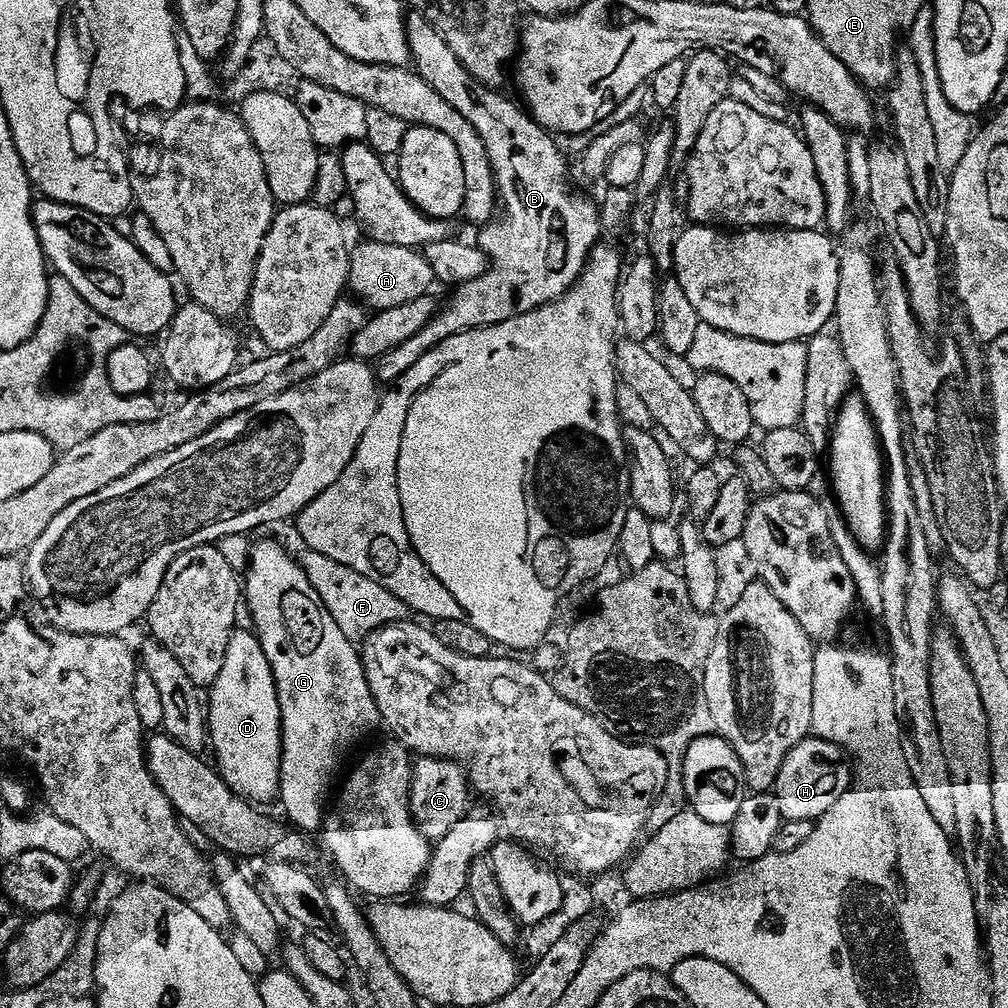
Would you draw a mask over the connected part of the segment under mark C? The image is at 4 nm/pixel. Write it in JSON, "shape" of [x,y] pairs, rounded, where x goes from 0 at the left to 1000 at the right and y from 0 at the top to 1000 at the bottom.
{"shape":[[[418,750],[412,755],[409,768],[409,813],[413,820],[426,833],[434,835],[442,831],[446,823],[466,809],[469,783],[464,767],[449,754],[437,754],[434,750]]]}

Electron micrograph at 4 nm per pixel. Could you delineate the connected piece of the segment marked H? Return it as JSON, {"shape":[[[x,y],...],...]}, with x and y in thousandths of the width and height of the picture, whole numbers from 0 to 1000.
{"shape":[[[809,732],[798,733],[795,738],[788,740],[788,744],[784,744],[784,748],[780,748],[780,756],[776,756],[776,764],[768,783],[779,814],[811,815],[837,791],[838,779],[833,779],[833,774],[829,771],[829,749],[831,743],[828,738]]]}

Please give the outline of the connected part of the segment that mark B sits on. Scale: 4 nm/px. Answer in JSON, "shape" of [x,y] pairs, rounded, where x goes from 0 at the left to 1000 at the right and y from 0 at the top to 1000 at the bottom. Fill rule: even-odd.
{"shape":[[[416,14],[410,17],[403,24],[405,45],[409,51],[408,63],[417,76],[435,89],[435,93],[438,93],[438,97],[442,97],[442,101],[454,109],[454,113],[458,113],[470,129],[474,129],[474,137],[482,147],[492,175],[493,193],[497,200],[495,216],[481,223],[472,237],[473,245],[485,257],[481,271],[455,283],[441,307],[439,305],[407,338],[382,352],[385,357],[410,357],[414,361],[427,347],[455,330],[494,322],[555,298],[571,282],[587,247],[596,237],[597,227],[594,205],[567,194],[567,187],[563,184],[563,163],[555,145],[548,140],[551,139],[549,132],[536,126],[527,114],[503,99],[496,89],[471,79],[424,20]],[[553,207],[557,211],[573,209],[576,213],[579,252],[573,250],[575,254],[569,254],[563,260],[563,266],[558,268],[558,278],[550,280],[546,270],[536,261],[543,253],[540,248],[546,245],[544,228]]]}

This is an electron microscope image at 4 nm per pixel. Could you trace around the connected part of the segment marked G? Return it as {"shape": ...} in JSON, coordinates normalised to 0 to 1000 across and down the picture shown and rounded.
{"shape":[[[262,536],[250,548],[250,558],[246,562],[246,575],[244,571],[244,603],[250,606],[250,615],[252,626],[258,632],[258,640],[264,649],[264,653],[270,662],[270,668],[274,674],[274,684],[276,685],[276,692],[278,693],[278,707],[280,708],[280,720],[282,721],[282,754],[278,757],[278,789],[277,797],[282,797],[282,806],[286,809],[285,816],[289,820],[303,826],[316,826],[323,817],[323,805],[321,806],[321,797],[325,794],[325,785],[329,782],[329,777],[333,774],[333,769],[337,766],[337,761],[341,758],[341,753],[349,746],[349,741],[356,736],[360,730],[365,730],[374,721],[378,721],[379,715],[377,705],[371,694],[371,688],[365,680],[363,673],[363,665],[361,664],[361,656],[355,643],[352,643],[350,636],[343,629],[339,629],[339,625],[335,621],[335,617],[331,617],[331,613],[327,609],[327,605],[319,597],[319,593],[315,589],[315,585],[312,585],[312,581],[308,577],[305,567],[297,559],[290,557],[290,552],[278,540],[273,540],[270,536]]]}

